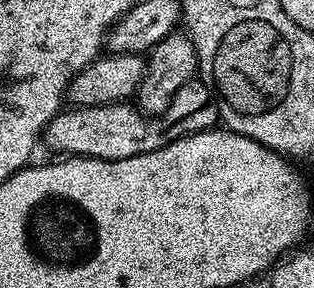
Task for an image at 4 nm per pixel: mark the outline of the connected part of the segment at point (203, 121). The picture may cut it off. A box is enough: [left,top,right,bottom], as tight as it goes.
[43,81,218,159]

